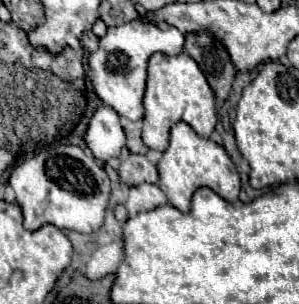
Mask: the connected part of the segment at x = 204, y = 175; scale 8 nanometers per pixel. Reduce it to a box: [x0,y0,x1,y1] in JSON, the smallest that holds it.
[157,122,241,212]

